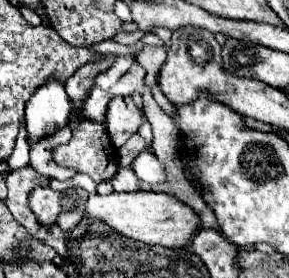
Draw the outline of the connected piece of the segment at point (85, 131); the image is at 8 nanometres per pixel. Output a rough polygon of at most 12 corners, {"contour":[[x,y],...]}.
{"contour":[[89,119],[53,147],[57,165],[111,179],[117,149],[105,125]]}

